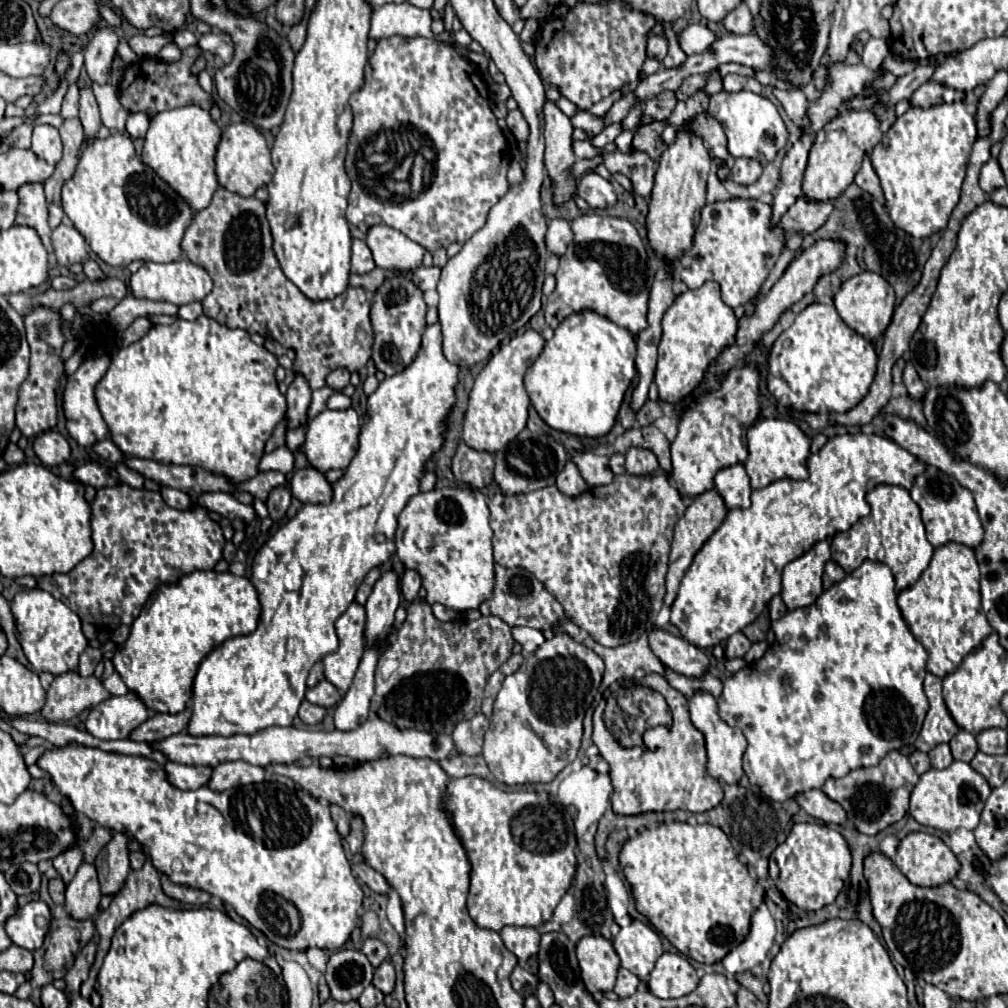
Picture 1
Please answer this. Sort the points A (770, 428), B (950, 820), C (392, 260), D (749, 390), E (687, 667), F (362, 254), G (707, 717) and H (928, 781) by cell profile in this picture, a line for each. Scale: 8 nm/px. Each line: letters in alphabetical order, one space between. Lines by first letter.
A
B H
C
D
E
F
G

